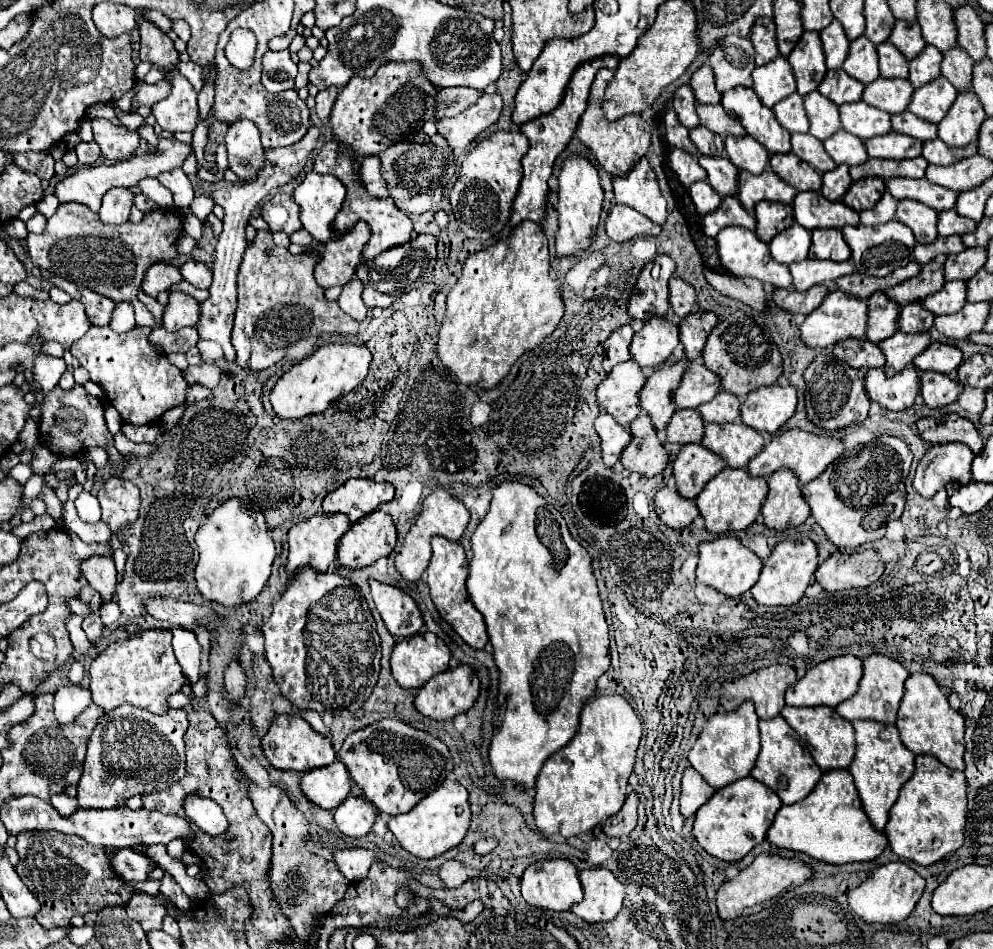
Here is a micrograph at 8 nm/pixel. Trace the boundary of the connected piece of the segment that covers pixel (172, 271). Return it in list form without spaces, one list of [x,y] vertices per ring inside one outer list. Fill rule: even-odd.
[[[160,262],[160,264],[152,264],[152,268],[148,268],[144,280],[142,280],[142,290],[156,298],[162,290],[170,290],[172,284],[180,282],[182,274],[176,266],[168,264],[168,262]]]

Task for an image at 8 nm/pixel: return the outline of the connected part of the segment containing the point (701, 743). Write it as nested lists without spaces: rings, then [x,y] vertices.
[[[748,700],[732,712],[718,712],[714,716],[710,716],[706,720],[696,744],[692,746],[688,760],[710,786],[724,788],[750,774],[750,768],[754,766],[758,752],[760,752],[758,716],[754,712],[754,704]]]

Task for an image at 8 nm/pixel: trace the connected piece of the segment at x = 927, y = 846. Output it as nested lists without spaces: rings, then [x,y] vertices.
[[[930,754],[916,756],[916,770],[914,776],[900,788],[896,804],[890,808],[888,822],[884,828],[884,834],[888,836],[890,848],[900,858],[912,860],[920,866],[930,866],[942,858],[946,858],[950,852],[958,850],[964,844],[964,824],[966,824],[966,778],[964,772],[950,770],[942,762],[938,762]]]

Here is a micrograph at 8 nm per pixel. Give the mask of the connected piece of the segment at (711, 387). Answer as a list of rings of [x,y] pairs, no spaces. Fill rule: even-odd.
[[[702,358],[694,360],[688,366],[688,372],[684,374],[674,400],[678,408],[692,408],[696,410],[700,404],[710,402],[720,390],[720,378],[708,370],[702,362]]]

